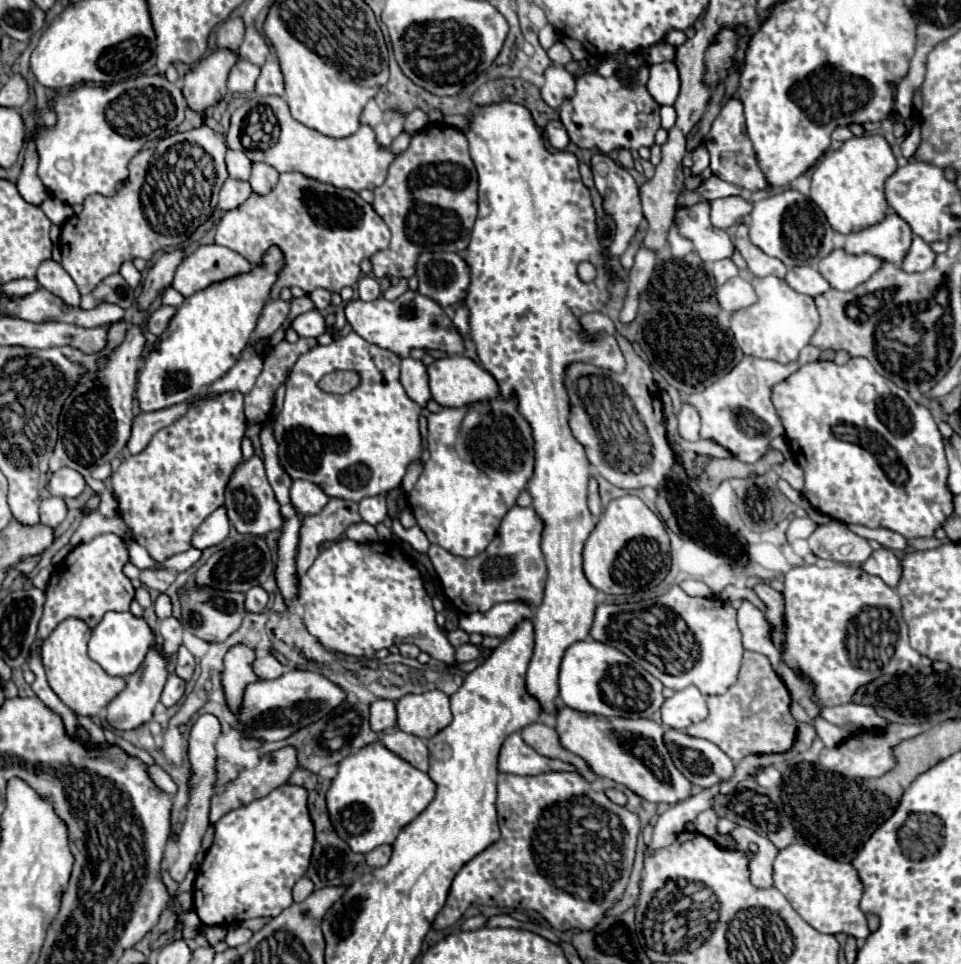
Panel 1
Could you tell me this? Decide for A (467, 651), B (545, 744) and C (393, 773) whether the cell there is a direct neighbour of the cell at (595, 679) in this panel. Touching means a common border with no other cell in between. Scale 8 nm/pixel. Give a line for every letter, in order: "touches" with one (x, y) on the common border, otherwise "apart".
A: apart
B: apart
C: apart

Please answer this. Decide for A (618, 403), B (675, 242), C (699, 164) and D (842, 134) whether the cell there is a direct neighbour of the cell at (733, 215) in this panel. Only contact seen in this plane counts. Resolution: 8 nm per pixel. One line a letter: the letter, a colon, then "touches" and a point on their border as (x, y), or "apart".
A: apart
B: apart
C: apart
D: apart

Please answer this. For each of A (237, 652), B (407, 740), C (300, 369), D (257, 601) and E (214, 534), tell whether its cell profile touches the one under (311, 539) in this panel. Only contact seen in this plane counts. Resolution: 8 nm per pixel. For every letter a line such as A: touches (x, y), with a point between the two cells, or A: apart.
A: apart
B: apart
C: touches (344, 499)
D: apart
E: apart

